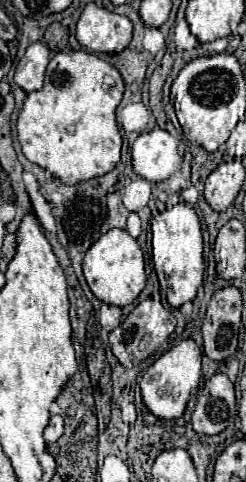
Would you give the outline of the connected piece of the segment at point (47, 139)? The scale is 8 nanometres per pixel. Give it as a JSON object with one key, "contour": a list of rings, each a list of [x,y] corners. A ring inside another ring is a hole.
{"contour":[[[86,50],[58,52],[46,68],[44,86],[38,92],[28,94],[16,122],[18,140],[22,144],[24,156],[40,168],[48,170],[54,178],[60,178],[68,186],[76,186],[80,182],[108,174],[120,162],[122,138],[118,134],[116,124],[116,106],[122,100],[122,92],[124,82],[120,78],[120,72],[106,60]]]}

